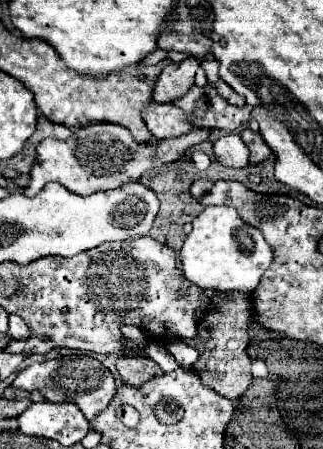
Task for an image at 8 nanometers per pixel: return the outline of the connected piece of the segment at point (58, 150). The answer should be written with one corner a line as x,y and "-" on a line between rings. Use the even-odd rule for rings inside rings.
93,123
87,127
77,129
69,139
57,141
57,139
43,139
37,147
37,161
31,169
31,183
25,189
29,197
35,197
47,183
61,183
69,191
77,195
91,195
95,191
103,189
119,189
127,183
139,181
143,175
155,173
157,169
177,161
179,153
185,153
193,145
205,141
209,133
195,131
183,137
175,139
163,139
155,141
151,145
141,147
141,143
135,143
133,135
113,123

